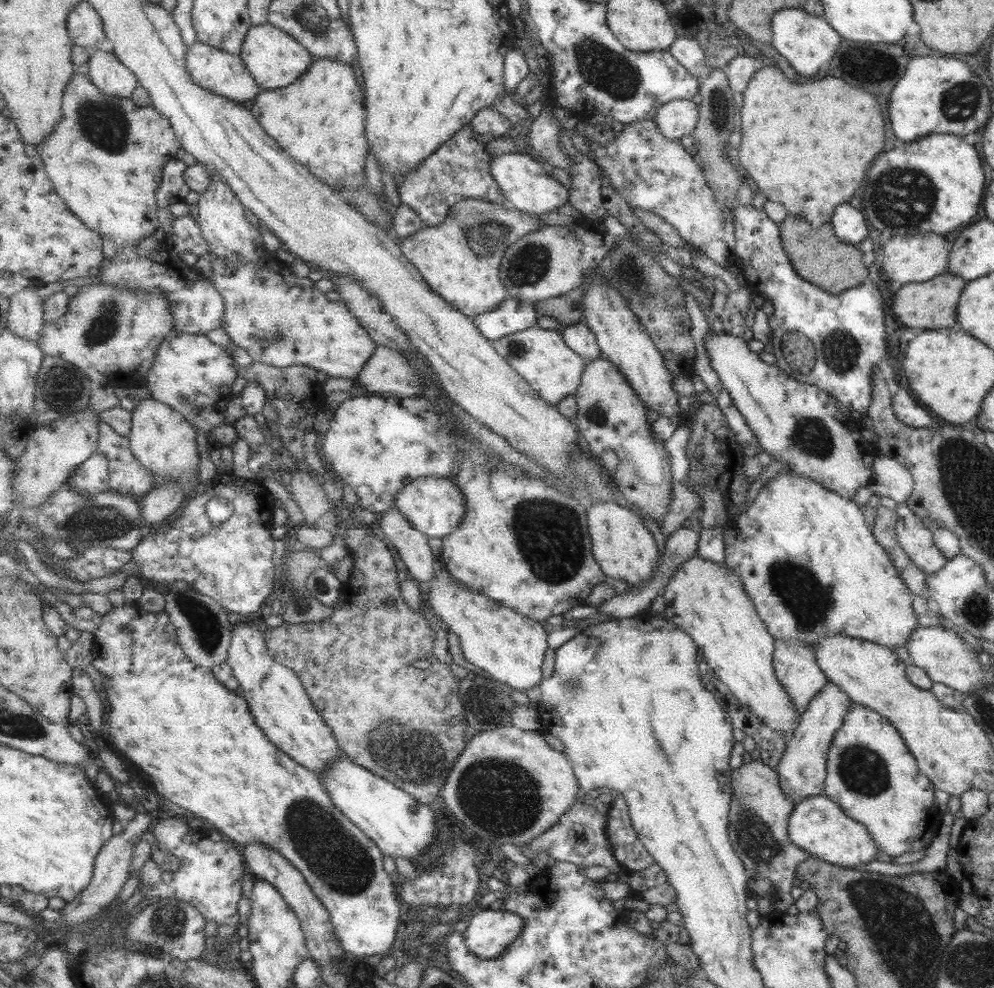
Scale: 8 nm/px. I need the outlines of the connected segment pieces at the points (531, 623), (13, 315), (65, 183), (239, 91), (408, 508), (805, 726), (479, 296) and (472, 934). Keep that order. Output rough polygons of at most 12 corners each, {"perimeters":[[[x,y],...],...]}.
{"perimeters":[[[438,560],[429,611],[470,663],[541,686],[544,623],[476,593]],[[39,284],[11,299],[7,328],[39,343],[46,300]],[[78,71],[39,153],[88,228],[163,229],[183,141],[154,106]],[[198,41],[188,68],[204,88],[232,101],[263,90],[242,55]],[[451,478],[415,480],[396,504],[441,540],[461,527],[467,498]],[[833,682],[785,741],[780,788],[824,794],[827,756],[851,698]],[[458,203],[402,249],[436,292],[474,318],[511,292],[507,250],[540,217]],[[509,910],[470,916],[469,950],[498,960],[514,944],[526,919]]]}

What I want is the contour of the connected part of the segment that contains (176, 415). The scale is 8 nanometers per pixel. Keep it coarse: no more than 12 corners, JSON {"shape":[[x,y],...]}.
{"shape":[[172,405],[134,409],[131,447],[148,470],[200,481],[197,428]]}

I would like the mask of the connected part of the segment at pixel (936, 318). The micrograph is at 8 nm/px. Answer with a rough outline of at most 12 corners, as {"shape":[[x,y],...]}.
{"shape":[[944,272],[905,283],[892,312],[902,330],[957,326],[966,281]]}

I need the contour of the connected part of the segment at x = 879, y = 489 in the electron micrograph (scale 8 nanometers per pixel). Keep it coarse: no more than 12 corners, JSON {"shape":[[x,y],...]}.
{"shape":[[880,453],[867,488],[905,503],[914,479],[900,462]]}

